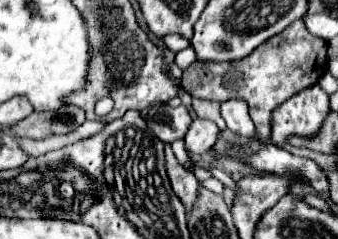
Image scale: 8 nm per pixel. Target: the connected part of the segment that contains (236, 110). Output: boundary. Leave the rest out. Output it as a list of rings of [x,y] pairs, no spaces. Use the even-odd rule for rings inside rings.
[[[227,100],[221,104],[221,116],[227,122],[227,128],[237,136],[259,140],[255,134],[255,126],[247,114],[247,104],[243,100]]]

